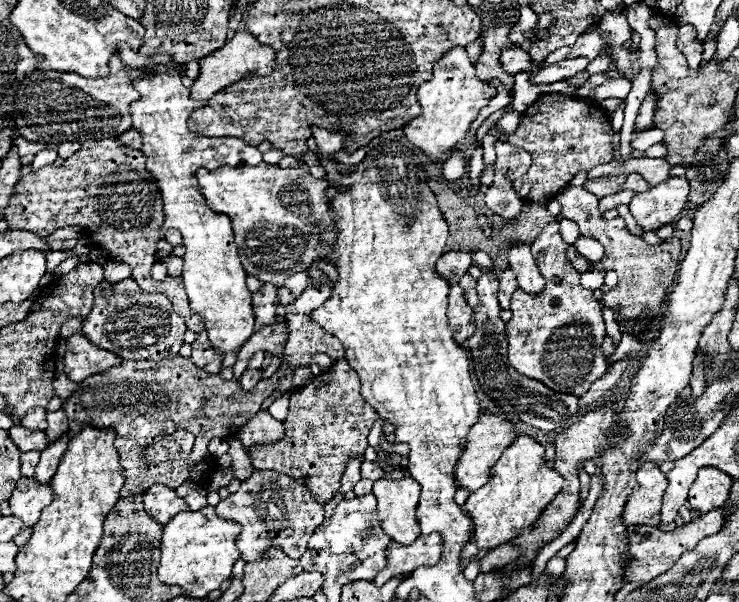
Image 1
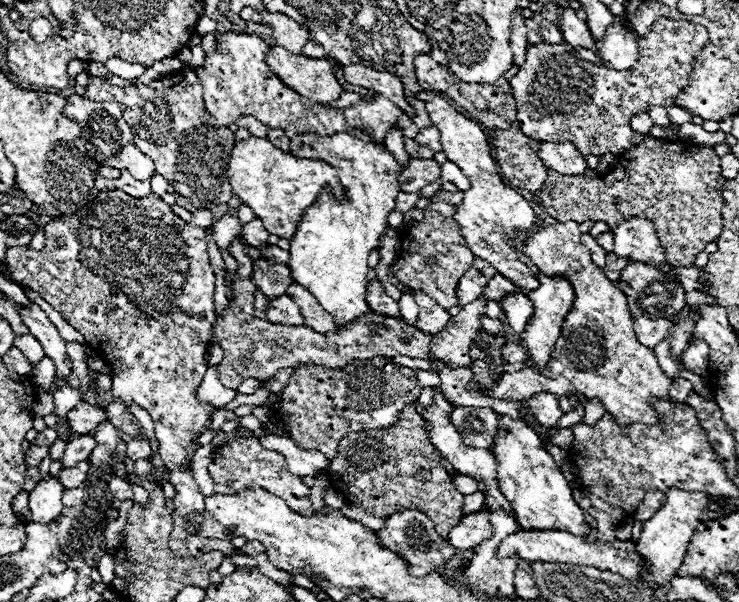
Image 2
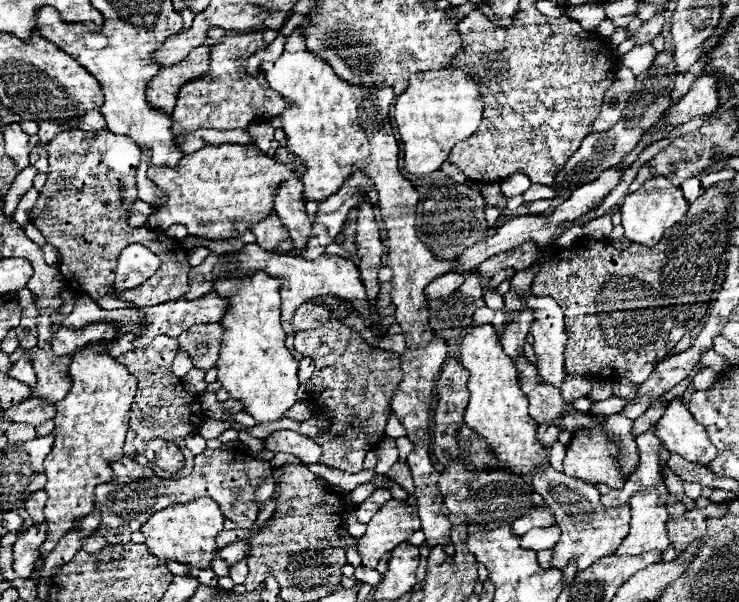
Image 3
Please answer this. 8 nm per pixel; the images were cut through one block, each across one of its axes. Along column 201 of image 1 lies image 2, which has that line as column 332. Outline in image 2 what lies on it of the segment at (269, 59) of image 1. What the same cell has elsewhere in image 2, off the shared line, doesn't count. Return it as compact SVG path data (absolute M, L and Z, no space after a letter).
M272 46L268 66L272 66L272 72L280 76L284 84L312 102L332 102L344 92L334 76L334 60L290 54L280 46Z

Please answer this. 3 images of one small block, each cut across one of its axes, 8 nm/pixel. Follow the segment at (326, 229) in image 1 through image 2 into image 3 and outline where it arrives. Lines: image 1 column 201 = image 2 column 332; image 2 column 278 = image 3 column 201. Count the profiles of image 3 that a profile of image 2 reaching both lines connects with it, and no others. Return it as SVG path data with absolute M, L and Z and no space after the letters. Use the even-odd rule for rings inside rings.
M206 146L194 154L186 154L176 168L149 168L148 178L158 190L164 190L168 194L168 202L156 208L156 214L148 218L149 227L159 231L159 228L164 230L172 224L184 224L188 234L192 236L210 240L240 238L244 240L244 244L254 244L256 238L249 227L246 230L246 226L250 226L252 222L262 222L266 214L272 212L272 198L276 196L280 182L296 174L298 172L294 170L294 166L270 158L256 146ZM218 223L229 223L229 227L216 227Z

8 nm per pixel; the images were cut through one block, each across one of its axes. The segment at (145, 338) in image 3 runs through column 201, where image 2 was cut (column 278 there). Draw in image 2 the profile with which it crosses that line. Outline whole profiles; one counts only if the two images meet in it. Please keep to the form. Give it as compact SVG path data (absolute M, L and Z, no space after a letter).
M256 290L256 300L254 300L254 314L258 318L264 318L266 322L276 322L276 324L290 324L290 326L304 326L304 316L300 314L300 308L294 304L290 296L280 296L280 298L264 298Z

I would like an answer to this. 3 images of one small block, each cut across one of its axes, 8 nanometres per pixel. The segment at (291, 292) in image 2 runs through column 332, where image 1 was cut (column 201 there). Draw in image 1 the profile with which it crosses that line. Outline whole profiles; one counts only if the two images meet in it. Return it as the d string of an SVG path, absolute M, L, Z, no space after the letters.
M114 138L88 140L76 154L66 158L62 166L44 166L38 172L26 174L16 184L4 214L12 230L28 230L40 234L40 238L50 236L58 228L82 224L92 238L90 242L94 242L92 248L110 250L112 256L122 258L122 262L132 266L132 278L144 292L166 294L176 314L186 320L188 330L196 334L204 330L202 318L192 314L188 306L182 278L166 278L162 282L150 278L164 212L162 194L156 178L146 170L142 150L132 150Z

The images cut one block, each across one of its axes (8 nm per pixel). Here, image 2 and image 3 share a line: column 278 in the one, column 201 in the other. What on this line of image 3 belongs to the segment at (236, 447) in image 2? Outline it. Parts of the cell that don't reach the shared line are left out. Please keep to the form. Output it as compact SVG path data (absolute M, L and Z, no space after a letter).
M204 450L196 456L192 474L182 480L162 480L158 476L142 480L112 478L112 482L96 486L96 508L102 512L98 532L108 540L108 544L124 544L156 510L174 502L192 502L200 496L216 500L226 518L236 522L240 528L248 528L256 522L260 512L254 496L256 486L268 474L272 474L272 466L266 460L244 456L240 450Z

